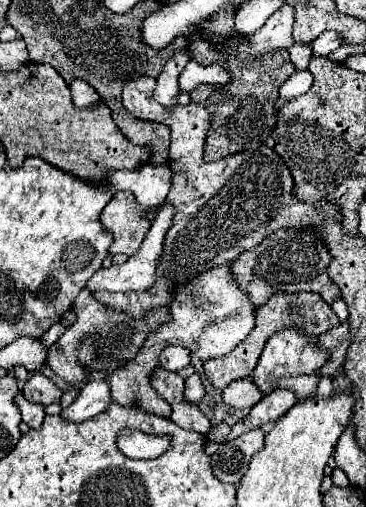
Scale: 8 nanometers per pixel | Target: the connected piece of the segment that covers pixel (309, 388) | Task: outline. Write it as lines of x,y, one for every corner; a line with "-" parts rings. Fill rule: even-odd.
300,375
300,377
292,377
292,379
282,379
280,387
294,391
296,397
300,401
304,401
304,399
316,395
318,381
320,381
320,375

